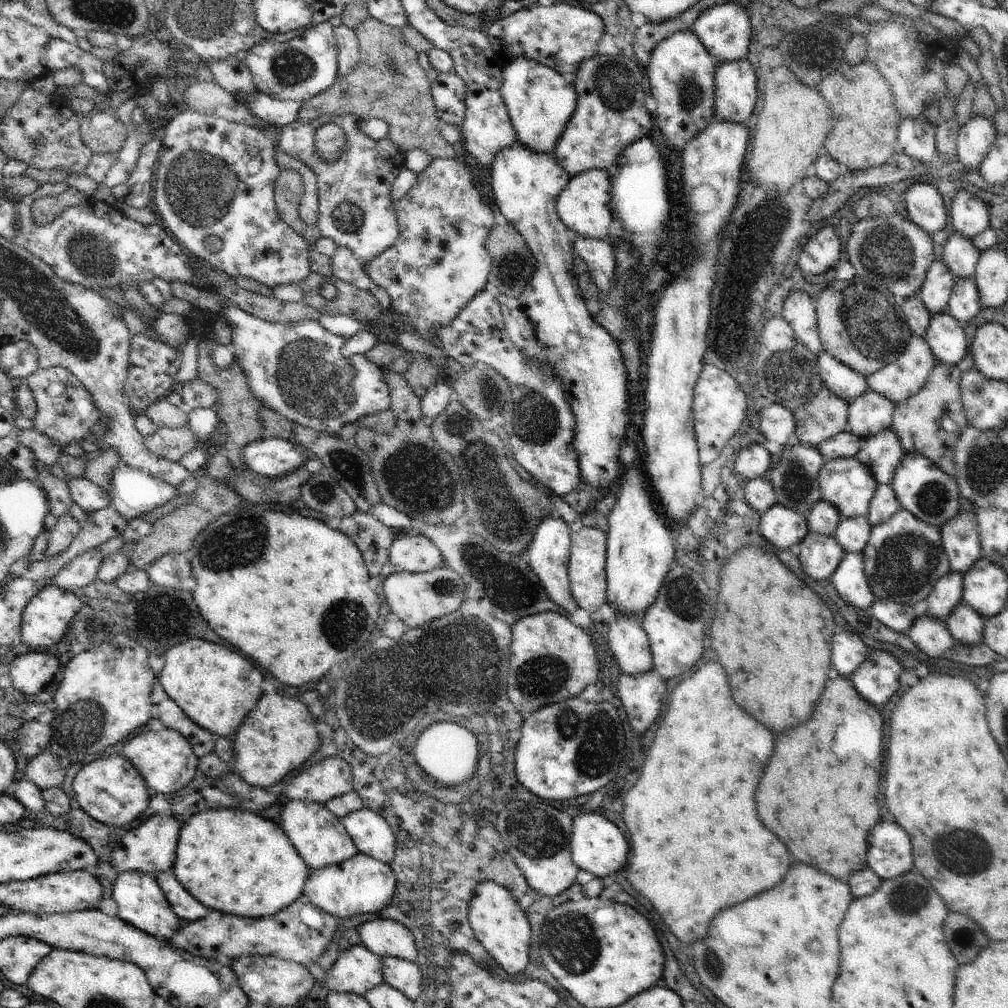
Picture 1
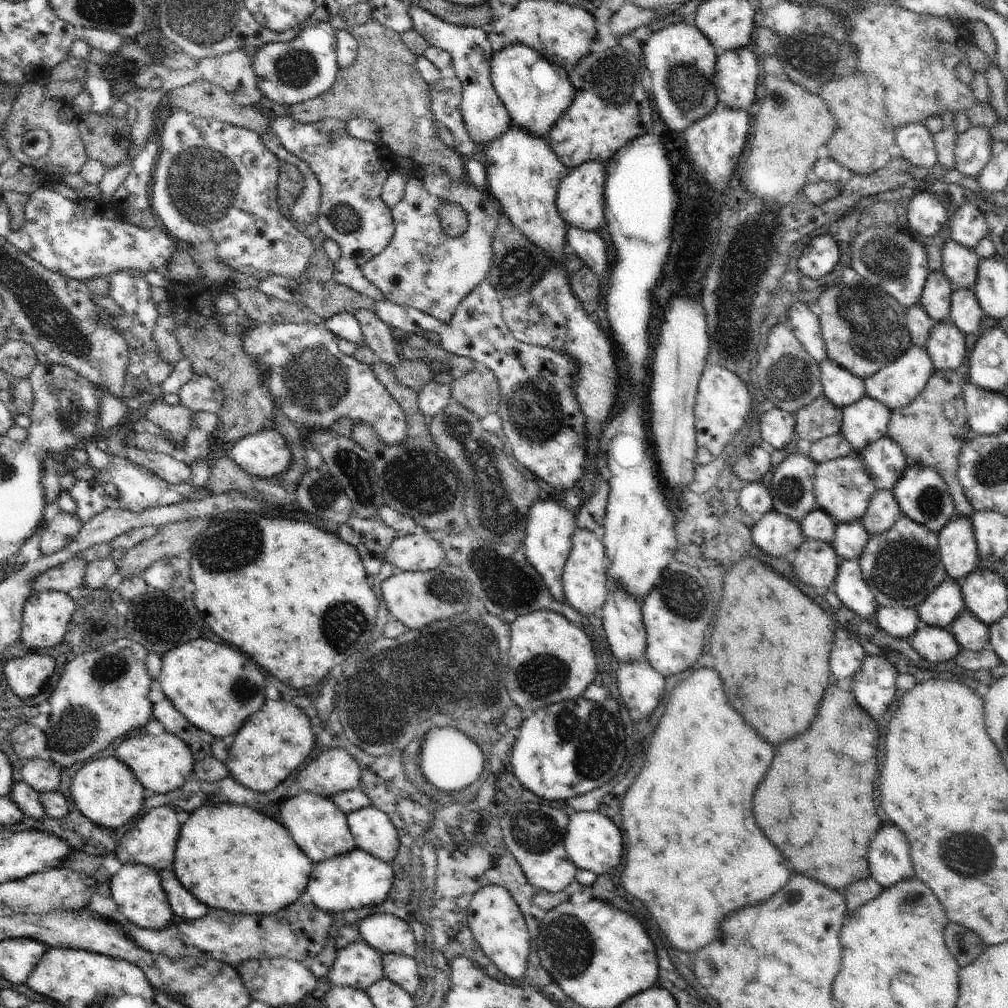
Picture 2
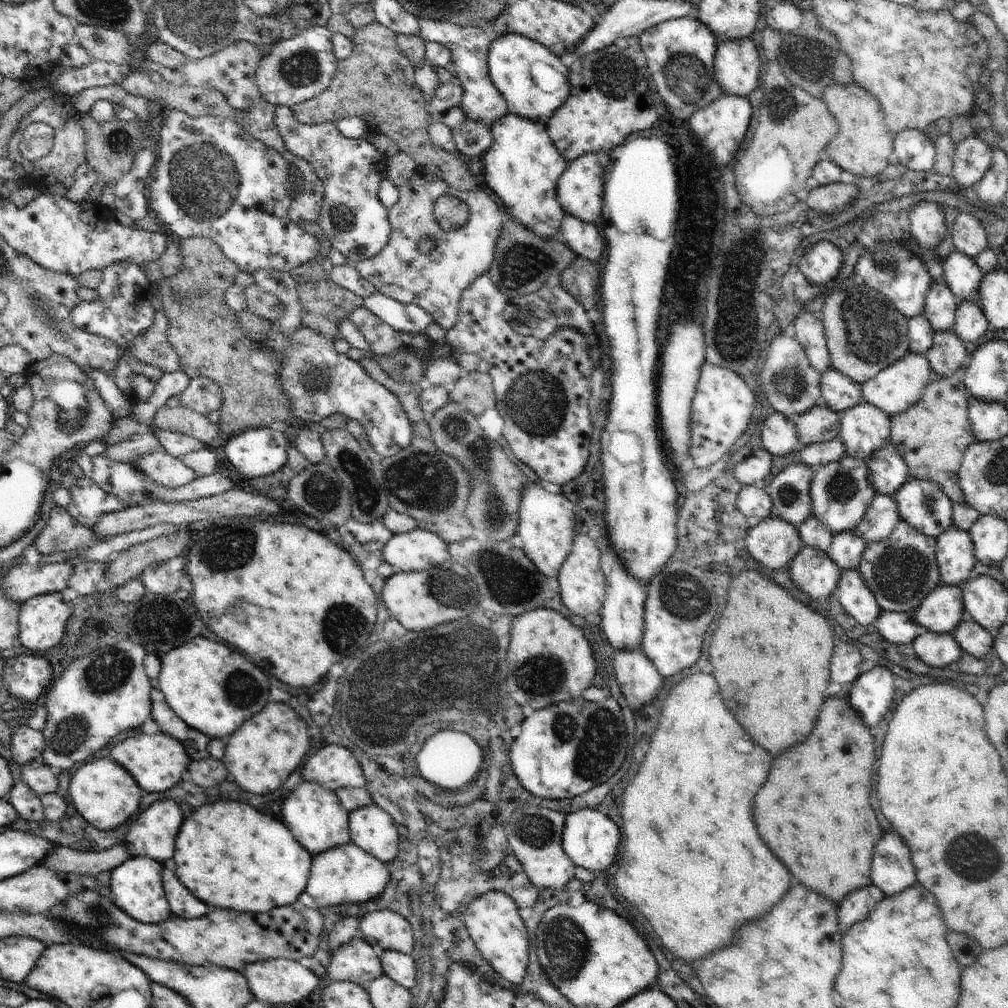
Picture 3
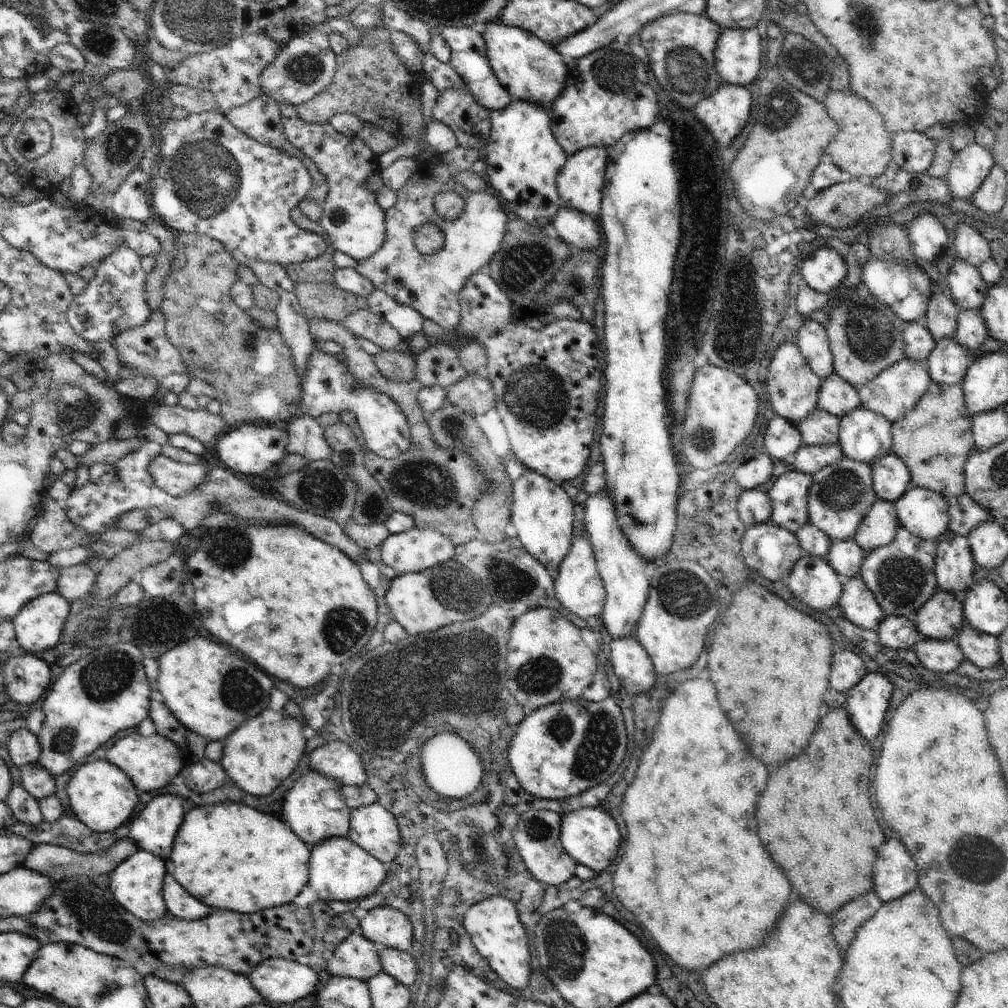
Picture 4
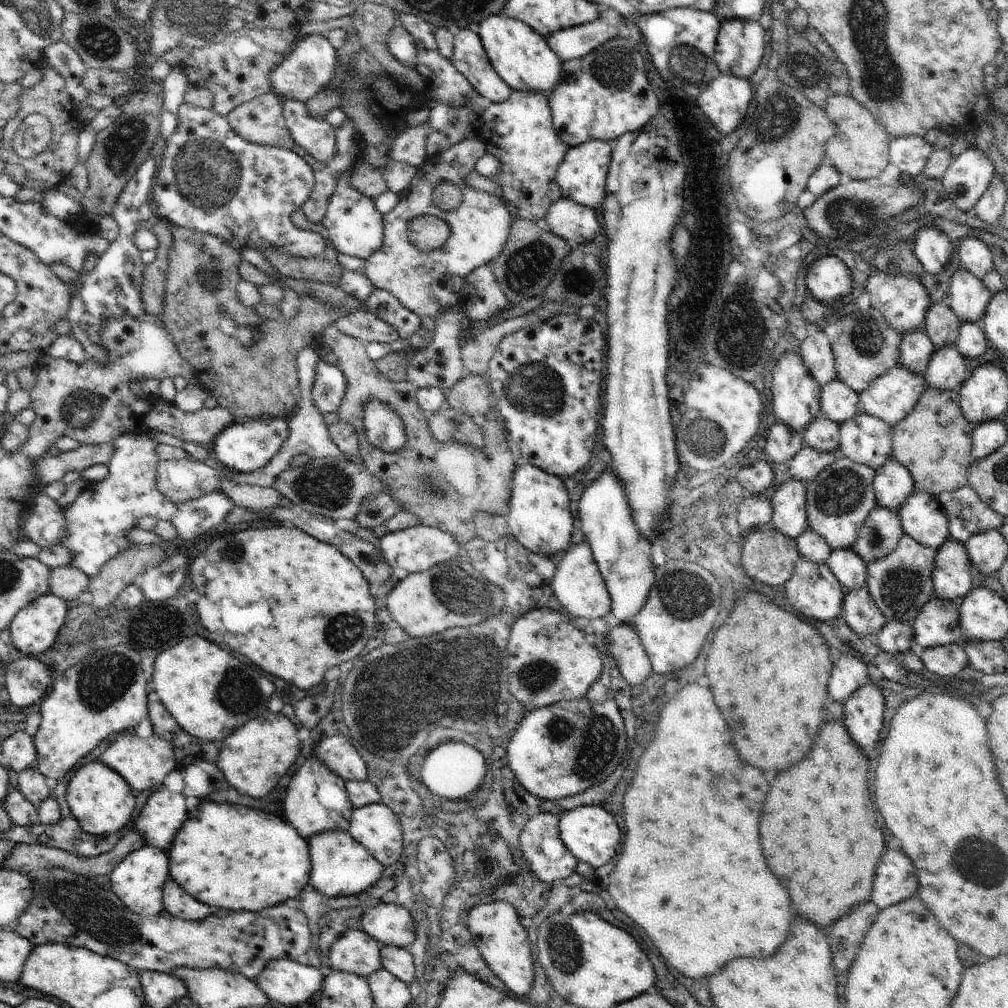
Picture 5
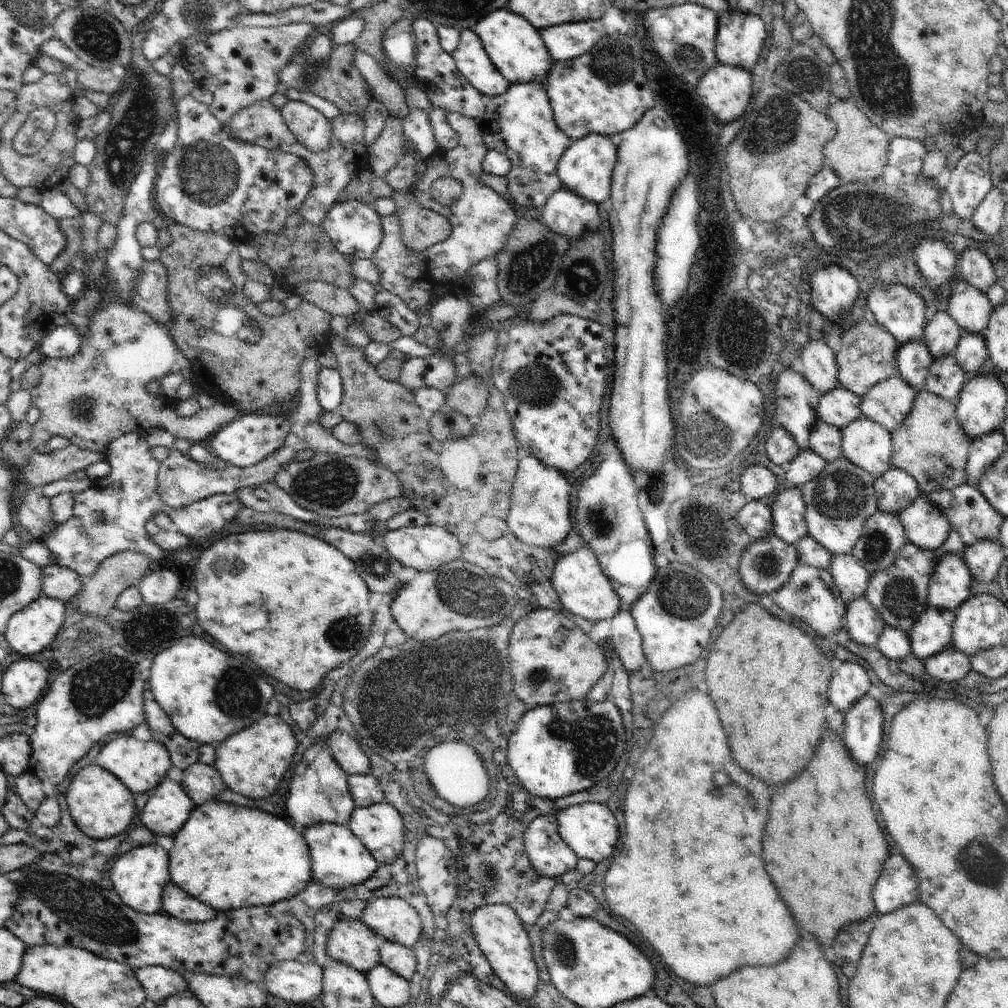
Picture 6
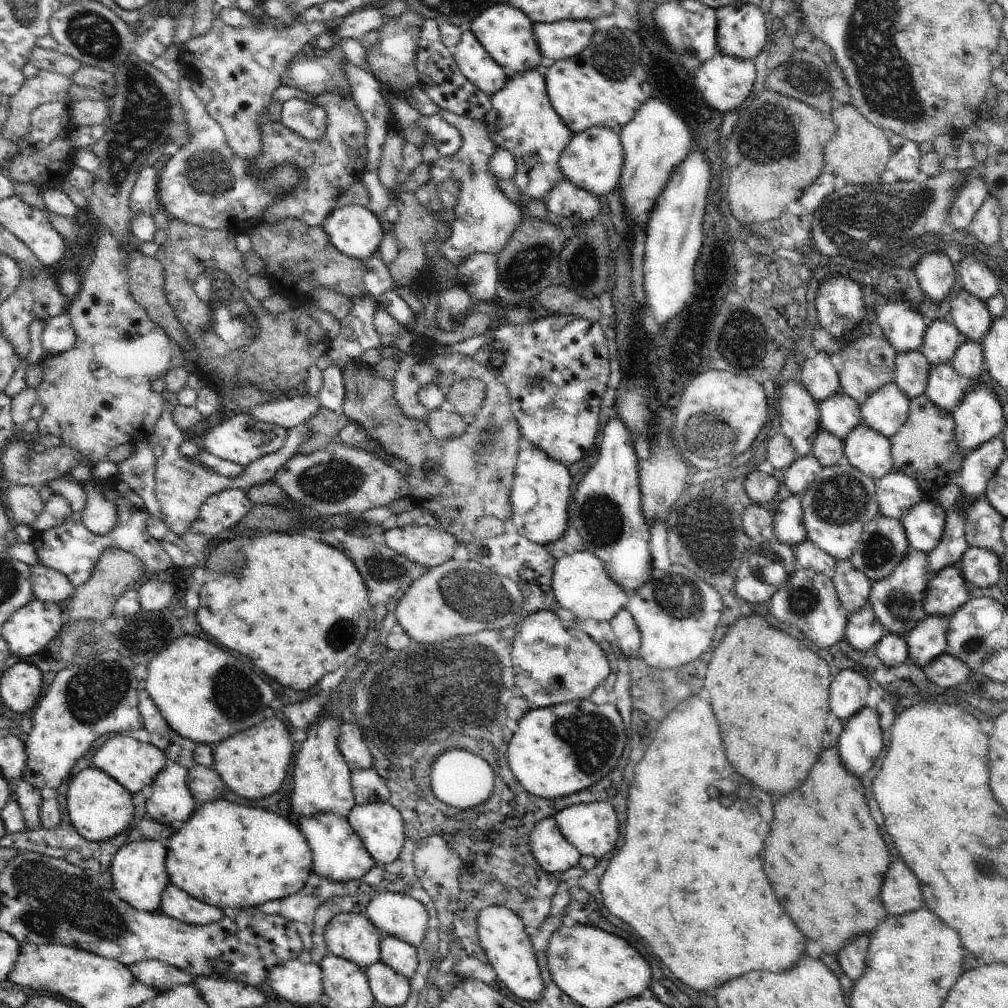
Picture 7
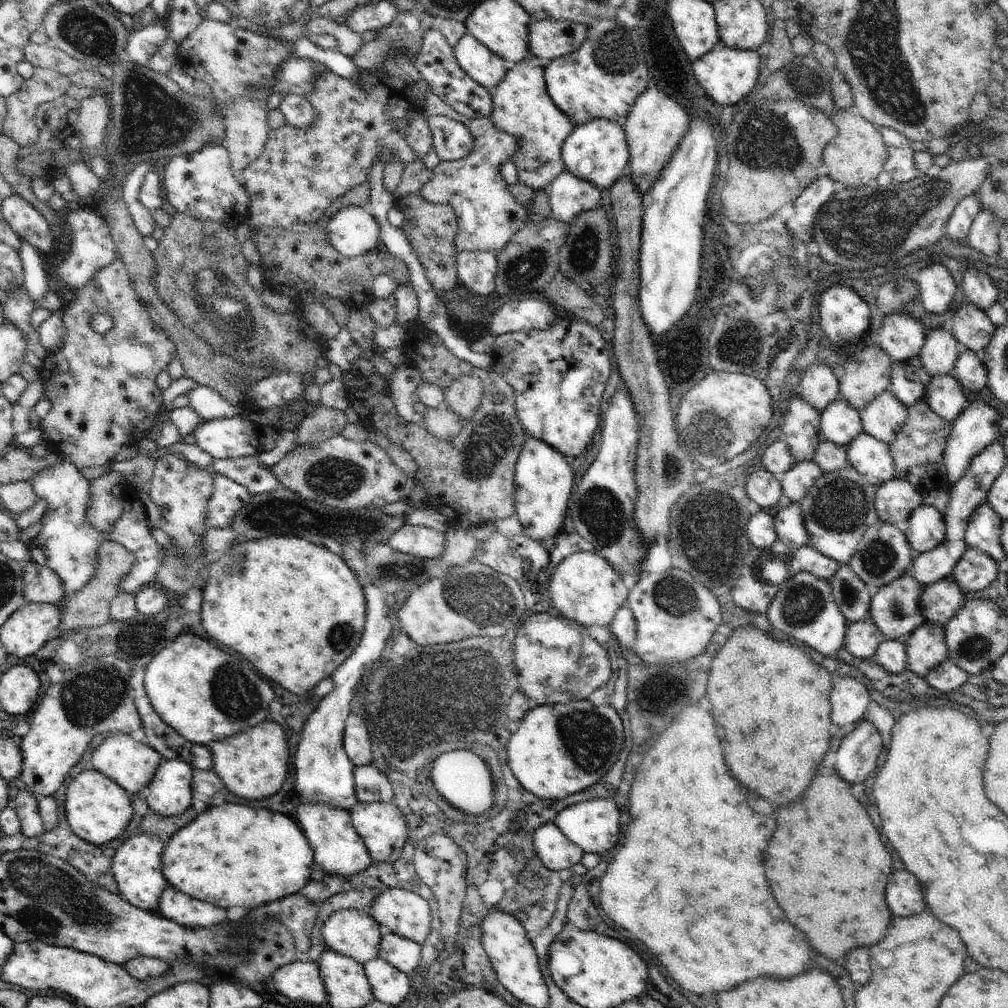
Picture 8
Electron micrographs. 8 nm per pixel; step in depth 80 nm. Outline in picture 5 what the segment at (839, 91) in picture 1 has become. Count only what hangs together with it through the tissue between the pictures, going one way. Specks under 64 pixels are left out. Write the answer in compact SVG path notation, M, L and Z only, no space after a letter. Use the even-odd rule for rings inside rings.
M832 95L826 99L823 109L826 111L828 118L838 127L836 136L833 136L825 146L825 160L828 164L836 167L846 179L864 179L878 177L889 163L889 146L892 136L876 120L875 116L860 104L852 95Z

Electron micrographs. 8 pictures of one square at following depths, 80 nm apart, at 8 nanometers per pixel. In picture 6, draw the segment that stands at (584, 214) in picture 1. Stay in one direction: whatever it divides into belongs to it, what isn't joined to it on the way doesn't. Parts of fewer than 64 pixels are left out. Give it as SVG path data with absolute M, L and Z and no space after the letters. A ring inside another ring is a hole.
M588 134L580 140L574 140L570 148L560 158L557 174L563 188L590 200L590 202L607 202L611 192L614 168L618 162L616 141L602 134Z

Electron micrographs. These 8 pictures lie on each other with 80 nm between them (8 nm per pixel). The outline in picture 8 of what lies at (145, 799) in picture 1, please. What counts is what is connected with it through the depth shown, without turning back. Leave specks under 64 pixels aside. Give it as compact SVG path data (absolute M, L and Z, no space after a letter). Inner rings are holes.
M87 768L68 786L66 794L66 817L68 824L84 842L102 846L126 835L126 826L132 820L134 809L128 792L123 790L114 780L100 772Z

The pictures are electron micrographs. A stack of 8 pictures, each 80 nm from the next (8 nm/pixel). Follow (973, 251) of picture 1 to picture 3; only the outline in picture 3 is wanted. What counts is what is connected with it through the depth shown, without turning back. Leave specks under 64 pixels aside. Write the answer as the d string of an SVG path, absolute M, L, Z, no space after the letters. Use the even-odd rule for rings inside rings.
M952 251L945 258L943 269L945 283L959 299L978 300L983 272L971 256Z

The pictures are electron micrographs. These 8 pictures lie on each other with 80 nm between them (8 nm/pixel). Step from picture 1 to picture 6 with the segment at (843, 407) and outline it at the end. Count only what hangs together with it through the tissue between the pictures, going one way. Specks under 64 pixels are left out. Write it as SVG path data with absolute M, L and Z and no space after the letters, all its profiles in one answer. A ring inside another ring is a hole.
M818 419L809 436L809 448L818 453L827 463L842 457L842 433L837 426L832 426Z

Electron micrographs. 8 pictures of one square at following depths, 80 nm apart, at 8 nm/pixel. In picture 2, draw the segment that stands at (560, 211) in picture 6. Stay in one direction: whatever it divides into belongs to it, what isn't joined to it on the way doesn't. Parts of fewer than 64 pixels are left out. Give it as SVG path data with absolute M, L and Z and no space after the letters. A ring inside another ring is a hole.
M569 226L566 240L568 250L582 258L582 262L596 276L602 276L608 270L608 246L598 232L583 231Z

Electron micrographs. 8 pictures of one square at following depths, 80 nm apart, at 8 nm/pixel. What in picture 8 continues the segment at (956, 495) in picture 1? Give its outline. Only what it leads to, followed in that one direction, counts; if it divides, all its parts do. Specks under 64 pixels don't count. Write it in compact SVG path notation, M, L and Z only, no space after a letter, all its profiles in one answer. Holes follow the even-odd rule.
M918 506L913 511L903 532L914 553L922 554L932 551L945 542L945 523L943 514L934 506Z

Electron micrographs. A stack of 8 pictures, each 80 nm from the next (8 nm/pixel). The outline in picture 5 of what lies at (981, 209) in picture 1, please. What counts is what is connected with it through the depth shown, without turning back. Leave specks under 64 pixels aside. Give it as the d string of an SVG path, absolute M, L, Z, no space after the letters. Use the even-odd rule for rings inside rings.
M964 236L959 248L955 249L961 260L961 268L969 270L975 277L984 278L994 265L990 248L977 237Z

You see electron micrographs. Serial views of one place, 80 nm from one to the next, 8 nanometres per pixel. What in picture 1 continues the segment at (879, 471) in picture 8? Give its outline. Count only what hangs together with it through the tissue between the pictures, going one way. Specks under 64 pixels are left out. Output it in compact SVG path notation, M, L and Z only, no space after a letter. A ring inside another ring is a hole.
M868 390L849 403L845 430L860 441L891 426L895 405L883 394Z

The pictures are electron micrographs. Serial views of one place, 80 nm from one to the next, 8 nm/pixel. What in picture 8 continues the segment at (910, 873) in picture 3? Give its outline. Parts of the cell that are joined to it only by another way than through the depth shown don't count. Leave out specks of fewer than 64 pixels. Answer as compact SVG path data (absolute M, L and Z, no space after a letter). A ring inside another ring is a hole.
M896 870L886 886L886 902L894 916L912 916L926 910L920 882L908 870Z

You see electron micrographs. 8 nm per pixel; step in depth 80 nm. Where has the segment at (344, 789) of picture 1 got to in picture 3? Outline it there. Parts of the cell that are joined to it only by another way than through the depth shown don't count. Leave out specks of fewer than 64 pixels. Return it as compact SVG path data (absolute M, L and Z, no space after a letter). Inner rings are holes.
M328 745L311 754L300 768L302 781L318 783L337 791L343 786L365 786L359 760L350 749Z

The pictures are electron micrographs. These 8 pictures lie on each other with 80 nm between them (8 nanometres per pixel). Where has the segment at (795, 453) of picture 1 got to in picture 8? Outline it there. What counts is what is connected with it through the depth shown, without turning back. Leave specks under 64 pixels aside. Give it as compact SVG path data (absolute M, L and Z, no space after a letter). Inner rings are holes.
M791 503L773 517L777 538L788 548L800 549L809 543L808 532L804 525L804 514L801 504Z

